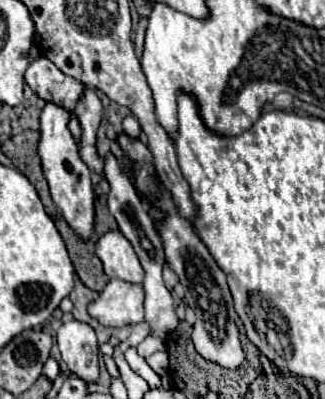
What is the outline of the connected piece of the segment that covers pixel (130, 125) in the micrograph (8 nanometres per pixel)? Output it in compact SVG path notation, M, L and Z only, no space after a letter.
M127 115L127 117L123 119L123 129L125 129L125 133L127 133L129 137L139 137L139 133L141 133L139 121L137 121L133 115Z

